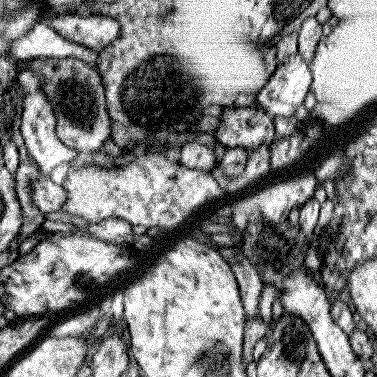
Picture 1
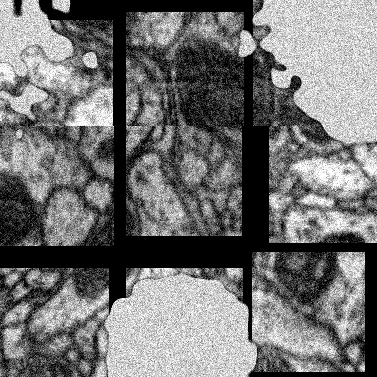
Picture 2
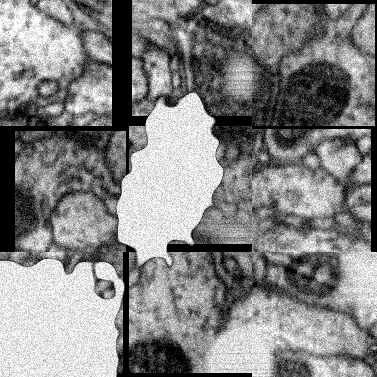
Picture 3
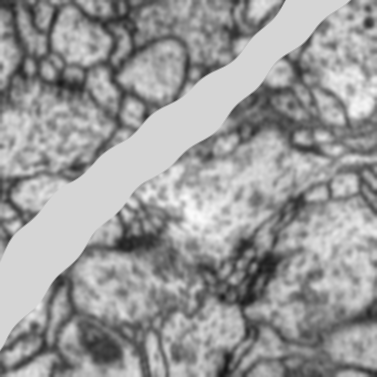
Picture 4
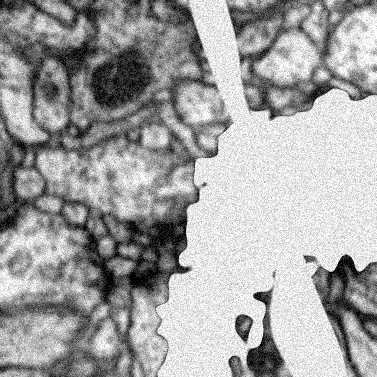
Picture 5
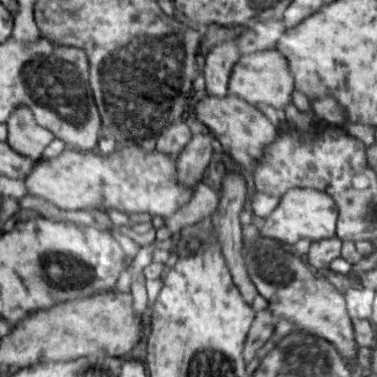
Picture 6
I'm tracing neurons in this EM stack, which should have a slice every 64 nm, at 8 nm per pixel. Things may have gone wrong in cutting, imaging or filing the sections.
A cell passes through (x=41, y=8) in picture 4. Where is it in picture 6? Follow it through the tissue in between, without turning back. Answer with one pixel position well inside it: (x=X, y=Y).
(x=307, y=4)

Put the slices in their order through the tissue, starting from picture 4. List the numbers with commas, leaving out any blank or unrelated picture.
4, 5, 1, 6, 3, 2

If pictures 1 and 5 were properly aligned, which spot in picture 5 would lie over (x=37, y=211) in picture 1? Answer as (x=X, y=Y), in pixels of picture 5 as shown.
(x=9, y=196)

